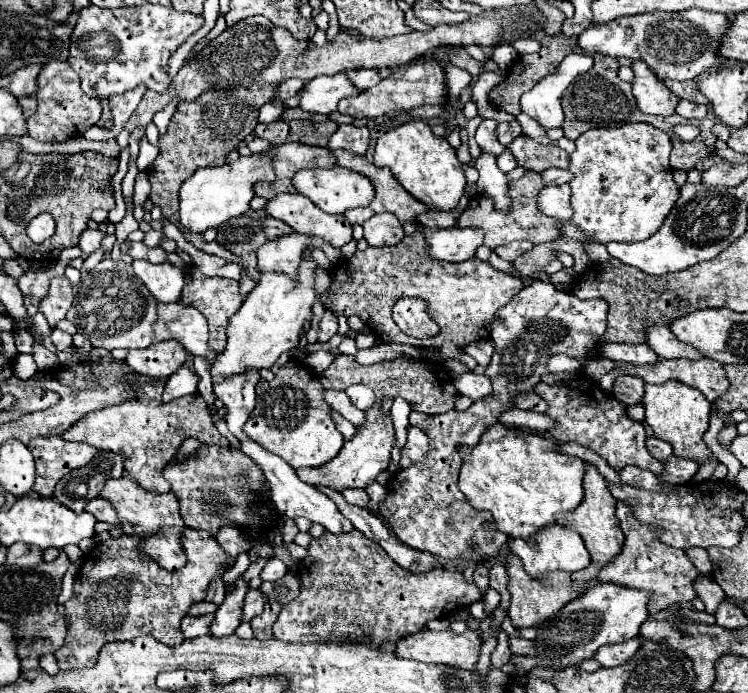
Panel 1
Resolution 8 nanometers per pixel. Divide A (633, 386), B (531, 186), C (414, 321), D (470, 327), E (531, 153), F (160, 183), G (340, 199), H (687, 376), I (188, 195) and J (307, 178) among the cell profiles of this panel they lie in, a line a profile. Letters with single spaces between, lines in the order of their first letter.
A
B
C
D
E
F
G J
H
I

